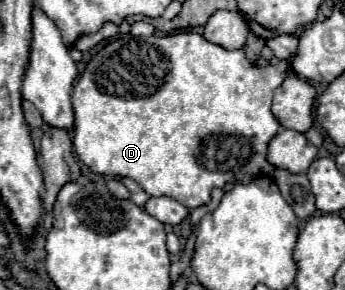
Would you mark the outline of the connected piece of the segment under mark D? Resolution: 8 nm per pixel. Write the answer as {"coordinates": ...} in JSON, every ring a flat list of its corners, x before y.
{"coordinates":[[177,32,177,34,167,34,167,36,131,36,131,34,117,34,111,42,107,42,85,66,85,72,79,76,79,82,73,88,73,106,77,100,77,122,75,122,75,152,79,160,93,172,105,174,105,176,129,176,133,178,149,196,171,196,179,200,183,206,197,208,205,206,211,200,211,190,215,186,225,186,225,182,233,184,247,184,251,182,257,174,271,176,273,168,267,164,267,144,279,130,279,122,271,114,271,100,273,92,279,88,279,84,287,78,289,74,289,64,281,60,279,64,267,64,267,66,251,66,249,60,245,58,245,52,239,50,225,50,217,44,211,44,203,40,201,34,197,32]]}

